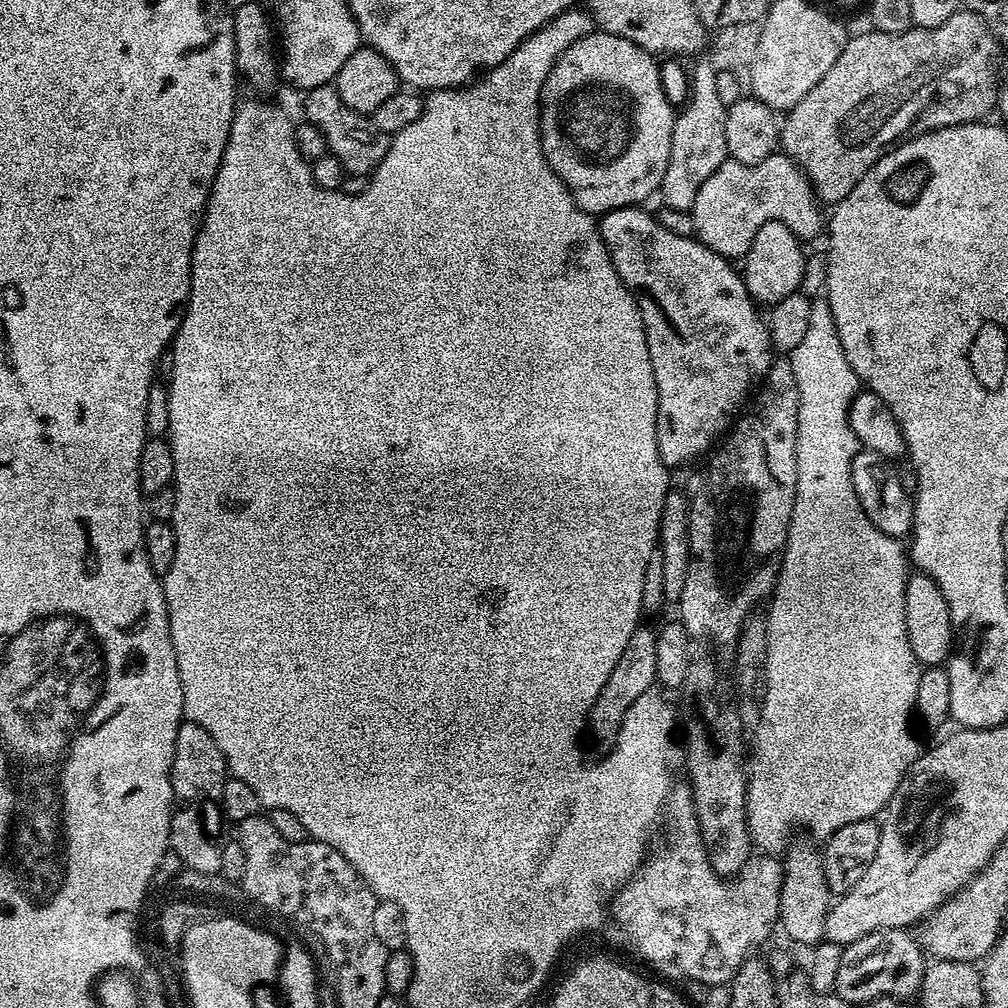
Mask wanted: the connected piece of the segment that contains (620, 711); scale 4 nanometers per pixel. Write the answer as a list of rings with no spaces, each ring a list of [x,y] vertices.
[[[646,624],[639,625],[630,641],[626,644],[622,656],[615,663],[614,670],[606,680],[606,685],[592,703],[588,716],[588,732],[600,744],[611,745],[620,730],[625,712],[642,696],[653,689],[656,679],[656,632]]]

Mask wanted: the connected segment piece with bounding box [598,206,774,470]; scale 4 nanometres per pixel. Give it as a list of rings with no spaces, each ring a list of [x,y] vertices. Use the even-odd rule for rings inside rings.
[[[629,206],[605,212],[599,217],[598,227],[618,278],[631,290],[640,307],[650,362],[654,366],[654,382],[658,386],[658,454],[665,468],[675,470],[695,456],[703,457],[725,435],[737,415],[736,407],[743,402],[752,383],[754,388],[768,371],[774,349],[765,317],[756,313],[757,305],[744,285],[743,275],[692,236],[670,234],[653,213],[651,216],[642,209]]]

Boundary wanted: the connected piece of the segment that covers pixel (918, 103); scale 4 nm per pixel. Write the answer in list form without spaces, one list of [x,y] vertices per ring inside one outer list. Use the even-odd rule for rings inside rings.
[[[958,10],[946,18],[942,26],[913,26],[898,34],[867,31],[849,39],[842,54],[838,54],[838,62],[826,70],[822,82],[818,82],[798,106],[789,108],[782,120],[779,147],[808,177],[817,201],[824,206],[840,204],[842,198],[854,190],[862,174],[866,174],[866,170],[870,170],[870,166],[874,166],[889,148],[903,141],[927,112],[929,129],[945,128],[983,121],[991,117],[988,115],[998,104],[996,71],[1000,68],[1002,45],[984,17]]]

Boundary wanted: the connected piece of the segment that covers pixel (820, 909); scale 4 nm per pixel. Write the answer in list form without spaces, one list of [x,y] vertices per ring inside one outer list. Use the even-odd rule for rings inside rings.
[[[789,843],[783,853],[784,881],[781,888],[778,924],[792,940],[811,946],[824,939],[823,922],[830,907],[828,883],[824,877],[824,865],[819,851],[808,844]]]

